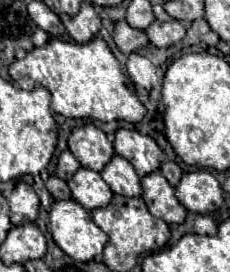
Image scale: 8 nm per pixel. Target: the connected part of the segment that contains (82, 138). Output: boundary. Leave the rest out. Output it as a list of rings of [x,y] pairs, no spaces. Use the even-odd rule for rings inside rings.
[[[83,124],[73,128],[69,136],[69,150],[81,162],[81,166],[91,168],[95,172],[101,172],[103,166],[115,154],[105,132],[93,124]]]

